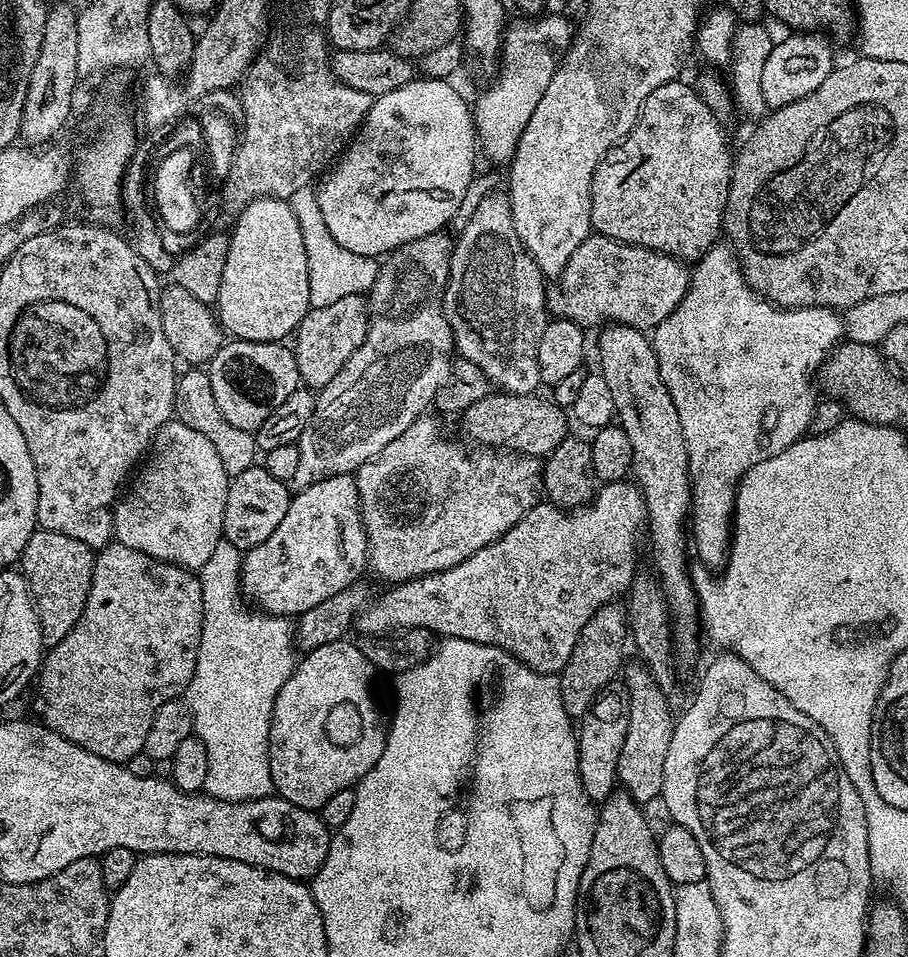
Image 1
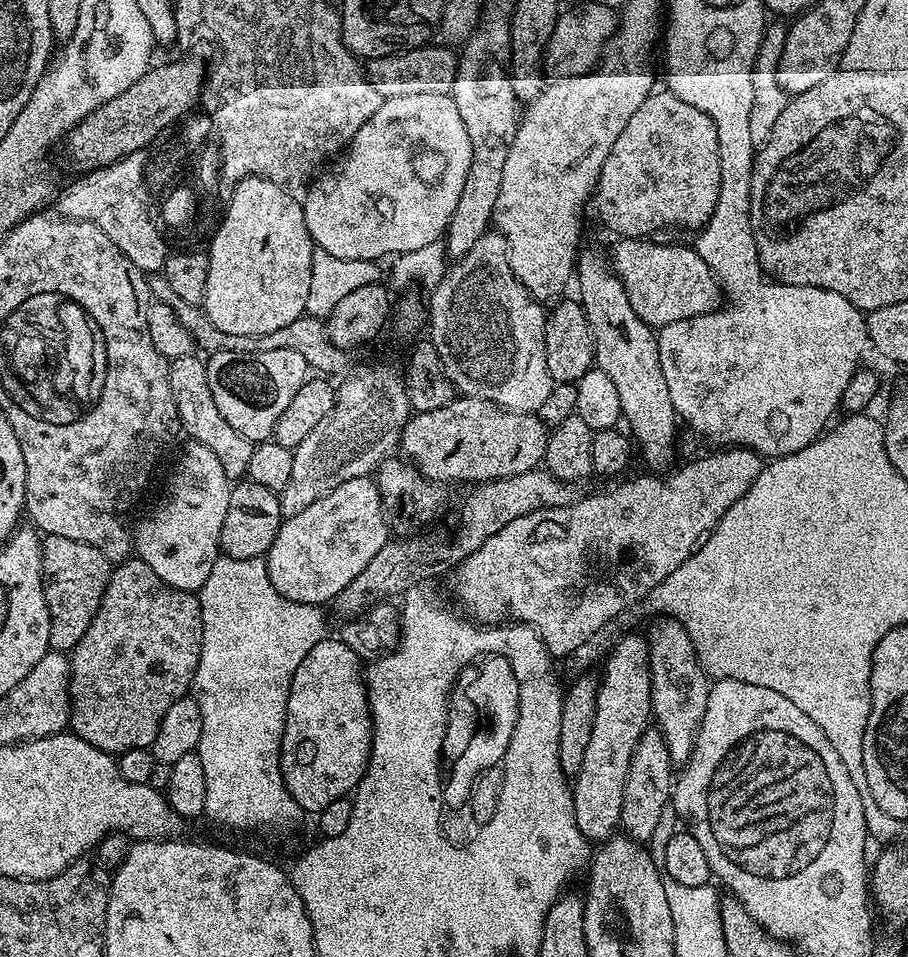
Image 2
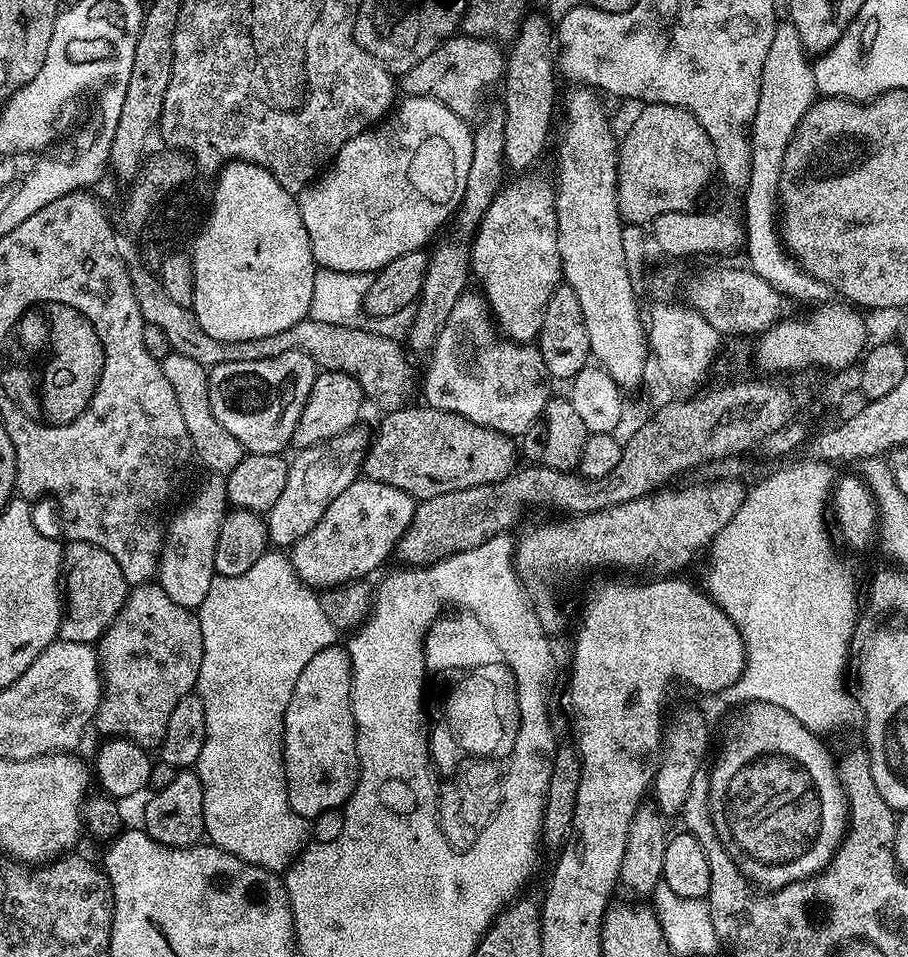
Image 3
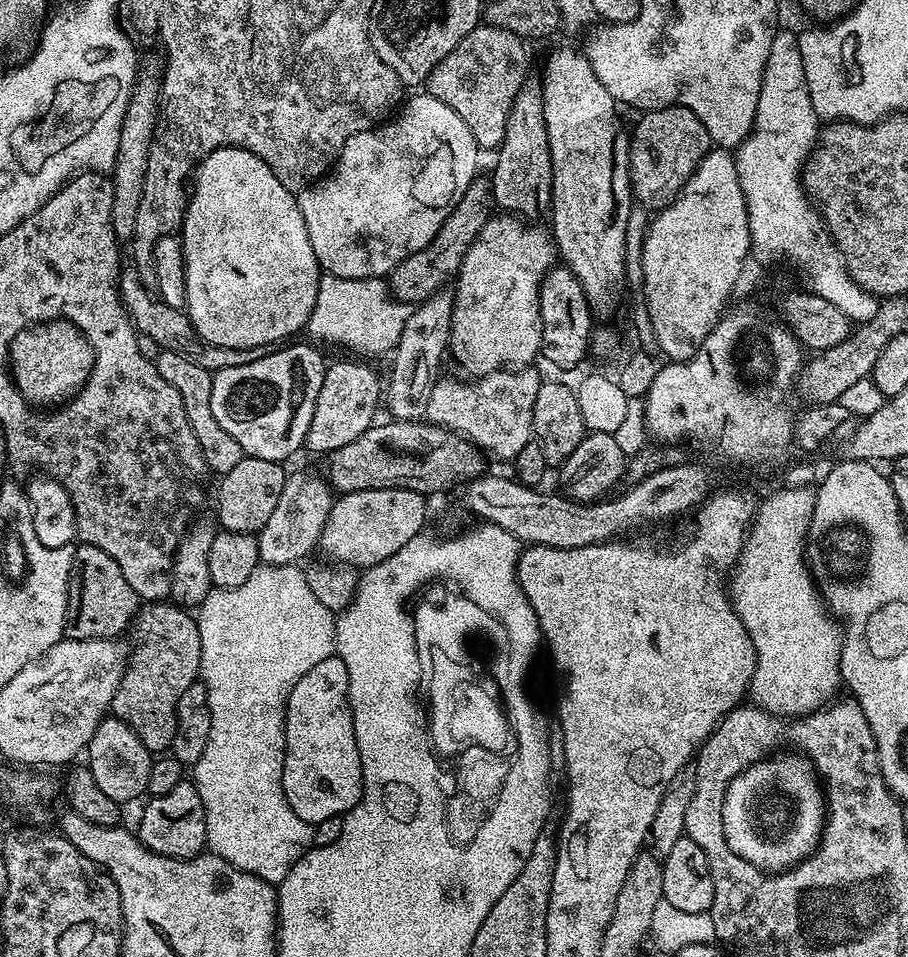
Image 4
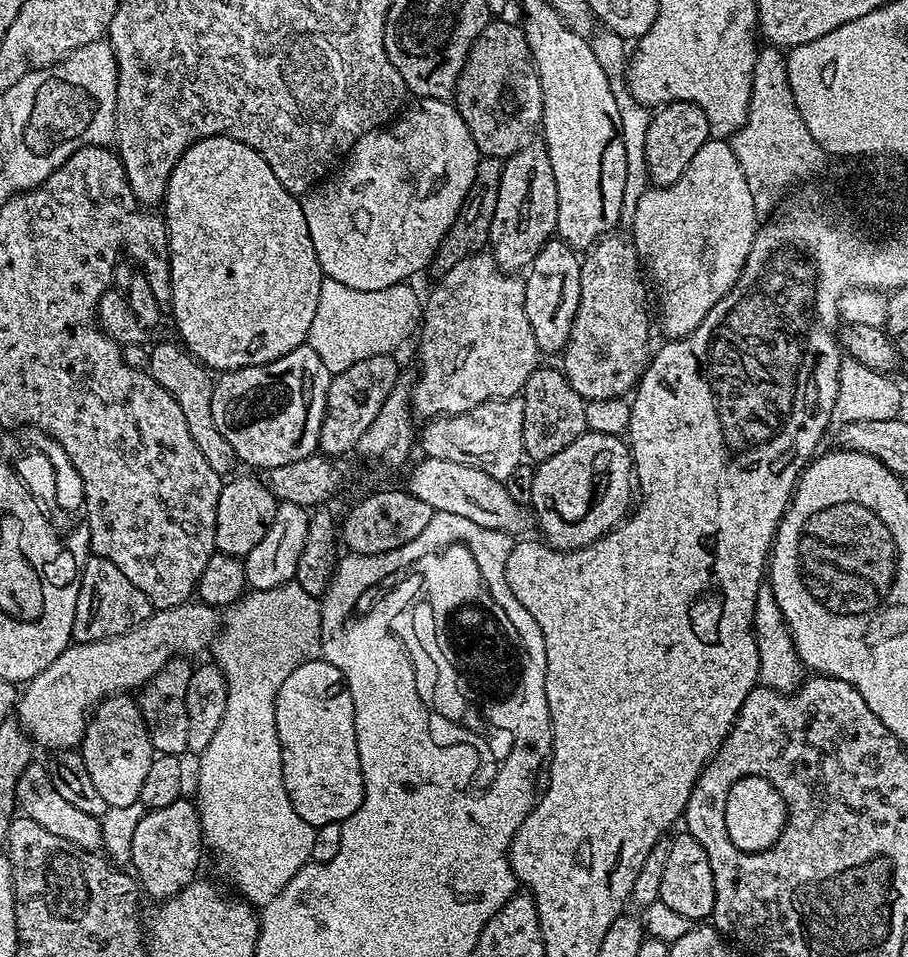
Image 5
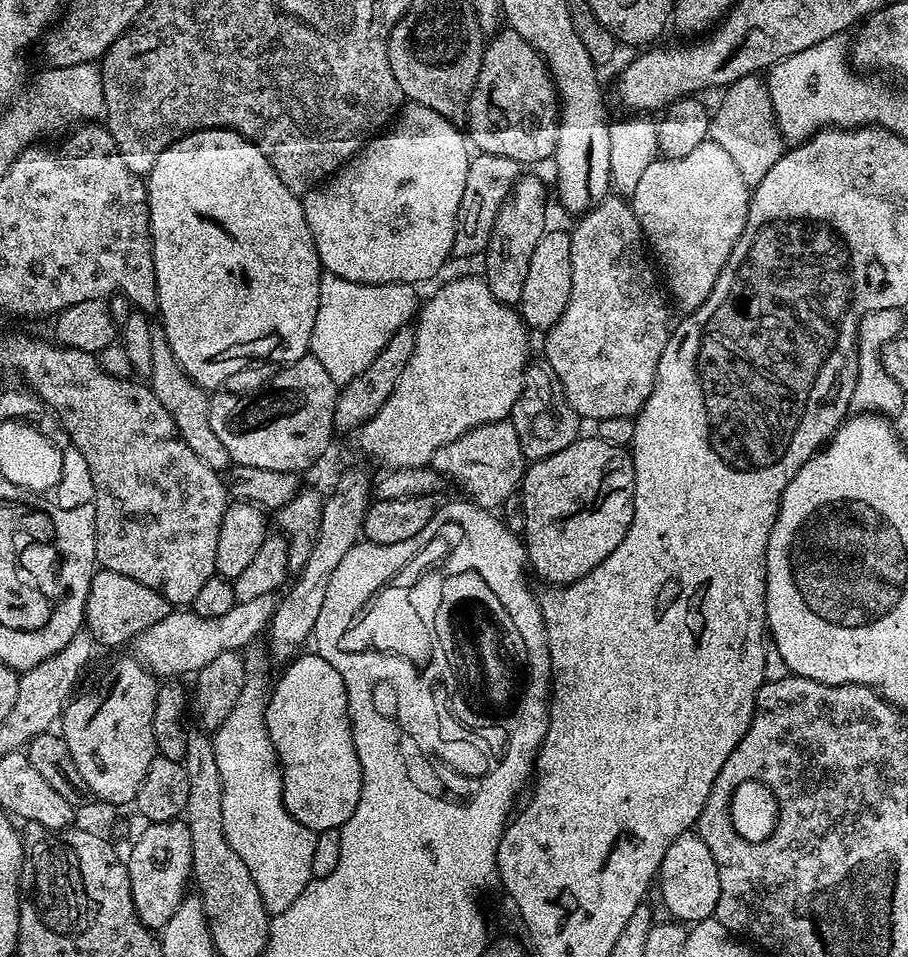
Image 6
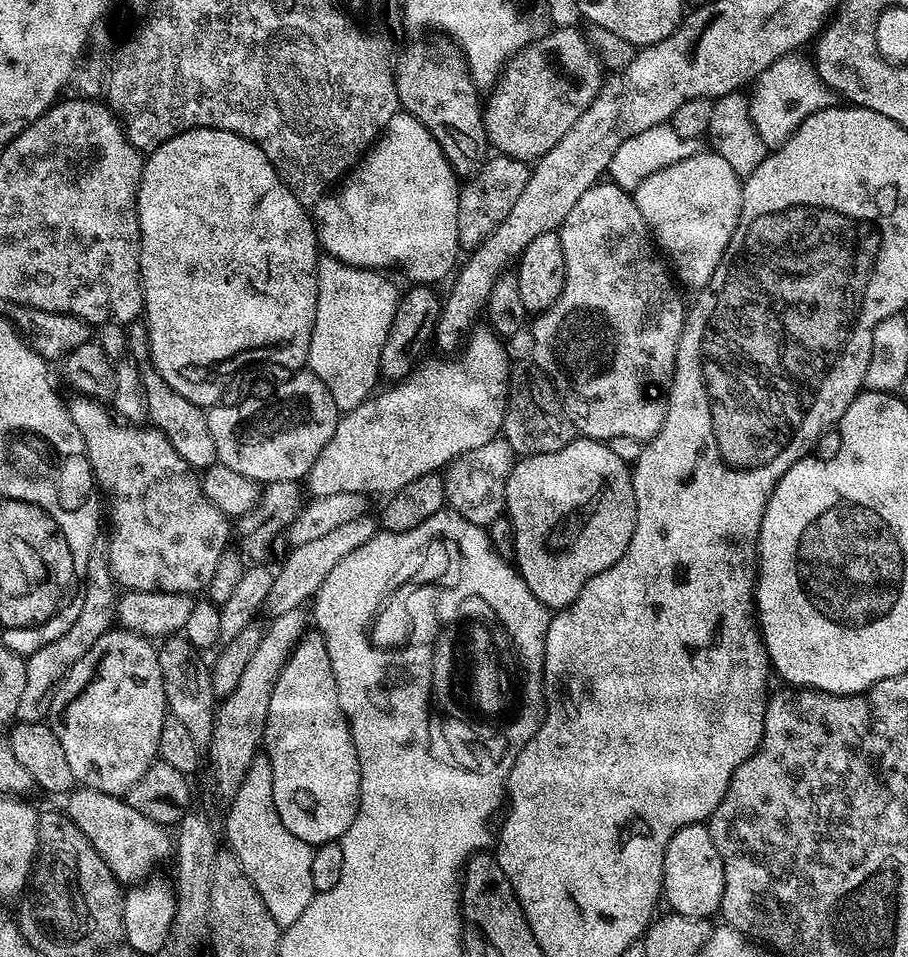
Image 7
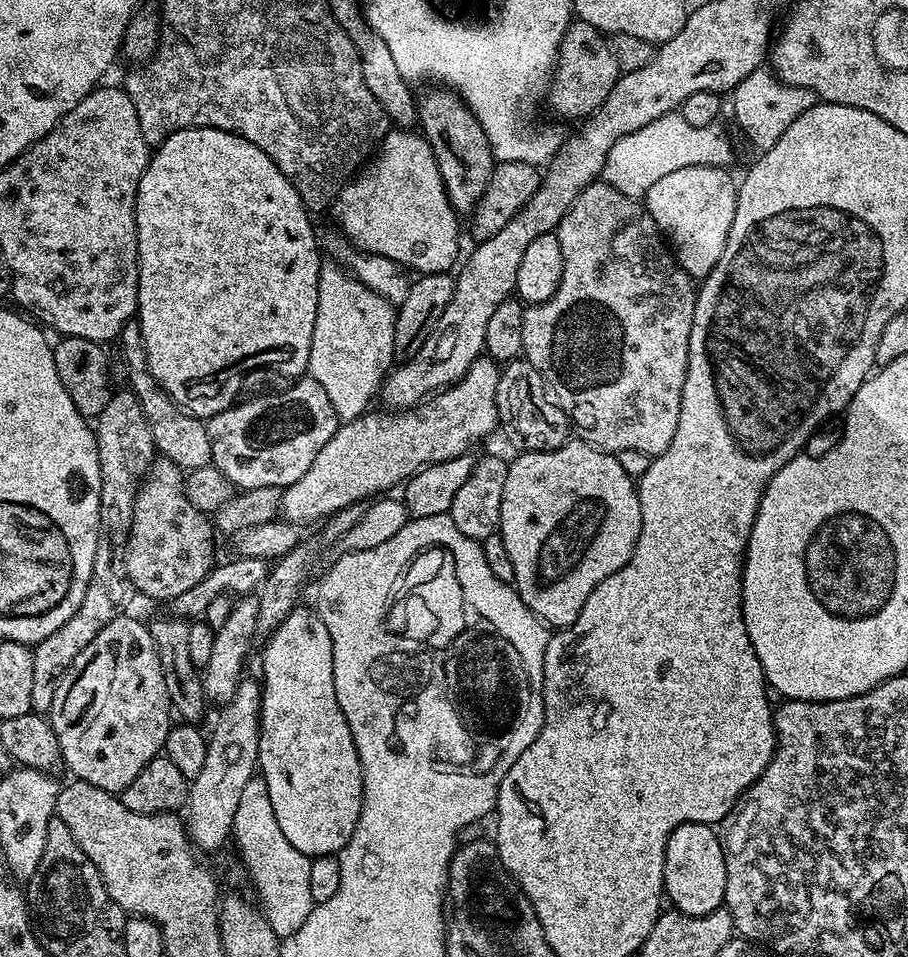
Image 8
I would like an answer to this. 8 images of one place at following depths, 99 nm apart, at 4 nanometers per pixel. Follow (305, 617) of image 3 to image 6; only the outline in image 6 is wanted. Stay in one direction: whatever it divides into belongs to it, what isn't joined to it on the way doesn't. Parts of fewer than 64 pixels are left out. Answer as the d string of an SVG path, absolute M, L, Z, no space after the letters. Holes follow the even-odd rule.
M249 655L246 660L242 694L238 694L238 702L236 708L230 710L230 718L226 718L226 722L222 722L222 726L216 729L212 736L212 745L217 759L219 777L222 778L223 832L234 852L250 871L266 911L275 914L286 910L286 906L290 906L294 898L298 898L298 894L302 894L302 890L306 890L308 883L311 883L313 875L310 867L311 859L314 858L316 833L298 822L285 808L283 771L264 721L268 681L266 682L261 672L259 658Z

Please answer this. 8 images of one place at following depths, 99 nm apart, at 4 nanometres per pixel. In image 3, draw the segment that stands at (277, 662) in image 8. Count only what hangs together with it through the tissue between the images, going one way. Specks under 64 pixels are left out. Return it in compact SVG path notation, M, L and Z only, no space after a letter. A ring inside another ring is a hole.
M340 646L318 650L294 686L284 720L284 770L290 806L298 815L314 818L331 808L343 809L360 777L360 759L356 749L356 723L352 713L352 658Z

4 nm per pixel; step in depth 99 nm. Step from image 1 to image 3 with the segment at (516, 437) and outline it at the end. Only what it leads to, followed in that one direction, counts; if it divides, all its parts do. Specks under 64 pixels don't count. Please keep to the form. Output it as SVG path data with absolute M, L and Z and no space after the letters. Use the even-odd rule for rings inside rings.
M401 406L385 415L388 417L380 424L380 434L376 441L370 444L364 457L362 472L367 479L386 482L386 486L394 486L410 494L413 500L419 502L438 498L438 494L450 494L454 490L466 490L483 484L496 484L517 471L518 444L513 437L481 424L475 424L456 412L447 412L427 406L412 407Z

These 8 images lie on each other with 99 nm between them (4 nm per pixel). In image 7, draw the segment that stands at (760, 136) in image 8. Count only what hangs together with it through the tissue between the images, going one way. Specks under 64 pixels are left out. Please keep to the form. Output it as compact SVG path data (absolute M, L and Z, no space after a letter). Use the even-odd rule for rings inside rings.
M804 54L778 58L765 72L756 77L750 92L751 114L758 134L769 149L775 150L788 141L794 129L810 114L833 107L834 92L820 77L815 63Z

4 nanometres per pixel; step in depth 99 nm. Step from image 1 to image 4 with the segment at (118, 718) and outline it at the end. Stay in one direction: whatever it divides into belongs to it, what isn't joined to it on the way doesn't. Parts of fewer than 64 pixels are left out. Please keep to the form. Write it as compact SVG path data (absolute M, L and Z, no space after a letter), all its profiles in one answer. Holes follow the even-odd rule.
M148 602L141 607L136 613L134 621L134 632L136 628L136 645L133 643L130 648L128 664L124 667L122 680L118 682L118 690L112 699L111 715L117 716L122 722L126 722L126 726L130 726L134 730L134 734L138 734L138 738L142 742L142 746L146 746L148 751L153 754L164 754L169 751L174 742L174 730L176 729L176 711L178 710L178 698L182 698L182 693L186 691L191 684L197 683L200 674L200 659L202 658L202 642L198 634L198 626L196 625L197 617L191 611L185 610L181 605L175 602Z

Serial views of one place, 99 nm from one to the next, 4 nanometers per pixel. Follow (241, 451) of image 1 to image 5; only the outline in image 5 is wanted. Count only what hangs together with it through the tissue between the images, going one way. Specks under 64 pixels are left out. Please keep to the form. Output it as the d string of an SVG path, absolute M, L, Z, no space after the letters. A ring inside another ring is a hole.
M179 343L176 344L151 345L147 371L151 372L153 378L178 402L182 414L186 417L186 427L194 437L198 450L202 450L202 458L206 458L207 464L214 469L214 474L218 474L221 478L227 477L237 471L238 461L234 454L234 446L230 446L230 442L226 442L226 438L222 438L218 426L214 426L213 373L205 368L187 348Z

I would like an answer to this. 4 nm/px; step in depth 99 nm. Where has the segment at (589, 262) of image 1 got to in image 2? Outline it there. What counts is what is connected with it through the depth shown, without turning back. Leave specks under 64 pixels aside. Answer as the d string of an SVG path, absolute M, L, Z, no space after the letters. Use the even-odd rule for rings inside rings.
M620 238L610 252L610 265L630 298L630 306L642 322L654 330L674 322L708 316L721 307L722 289L712 268L702 262L695 247L659 244L656 238Z

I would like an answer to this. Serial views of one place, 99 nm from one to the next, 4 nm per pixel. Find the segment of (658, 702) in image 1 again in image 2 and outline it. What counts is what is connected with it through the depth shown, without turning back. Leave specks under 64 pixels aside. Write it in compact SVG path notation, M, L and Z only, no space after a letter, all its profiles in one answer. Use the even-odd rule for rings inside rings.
M649 726L642 734L638 746L634 746L630 770L626 774L626 786L622 790L619 827L631 840L648 842L648 839L659 830L664 808L666 812L672 798L673 783L674 765L670 752L666 750L666 742L659 728Z

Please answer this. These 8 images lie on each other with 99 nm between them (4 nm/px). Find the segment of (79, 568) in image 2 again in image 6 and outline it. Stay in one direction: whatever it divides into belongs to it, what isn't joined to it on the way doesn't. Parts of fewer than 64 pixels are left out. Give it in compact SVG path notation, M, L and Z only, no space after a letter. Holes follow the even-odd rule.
M100 568L93 571L90 590L84 607L86 630L96 639L97 645L124 644L135 641L154 622L162 622L170 611L170 605L162 594L150 590L150 586L142 586L142 582L134 582L134 578L126 578L126 574L114 574L114 570Z

